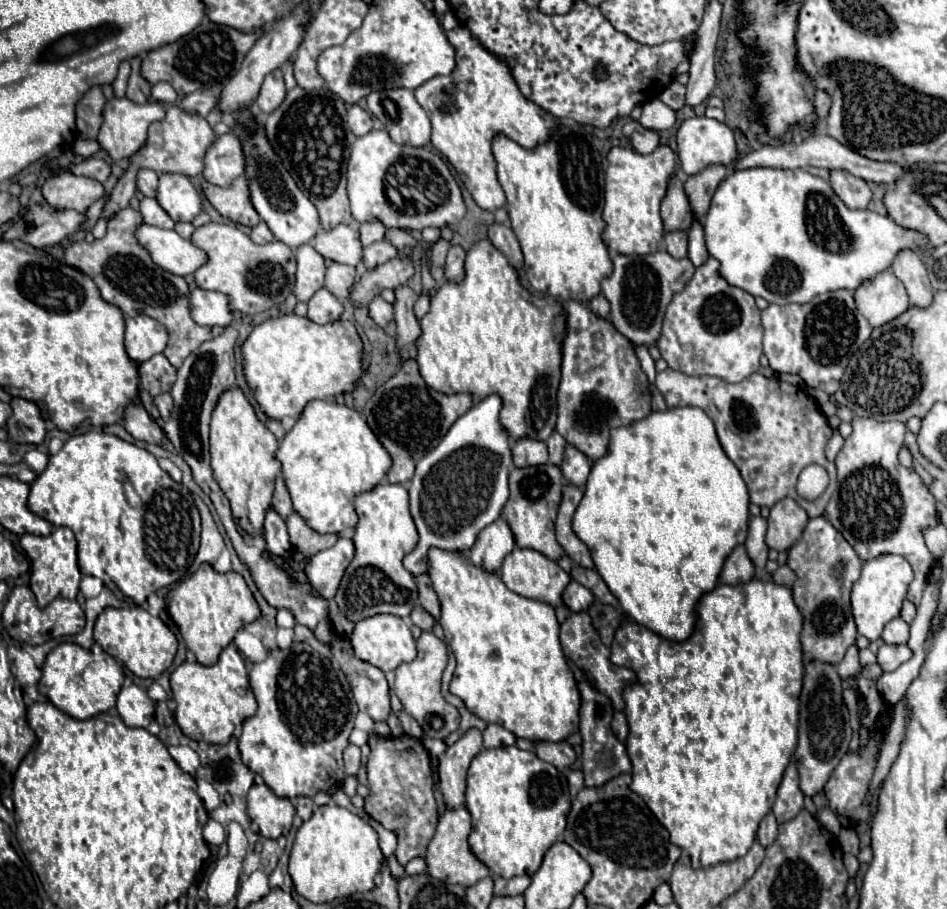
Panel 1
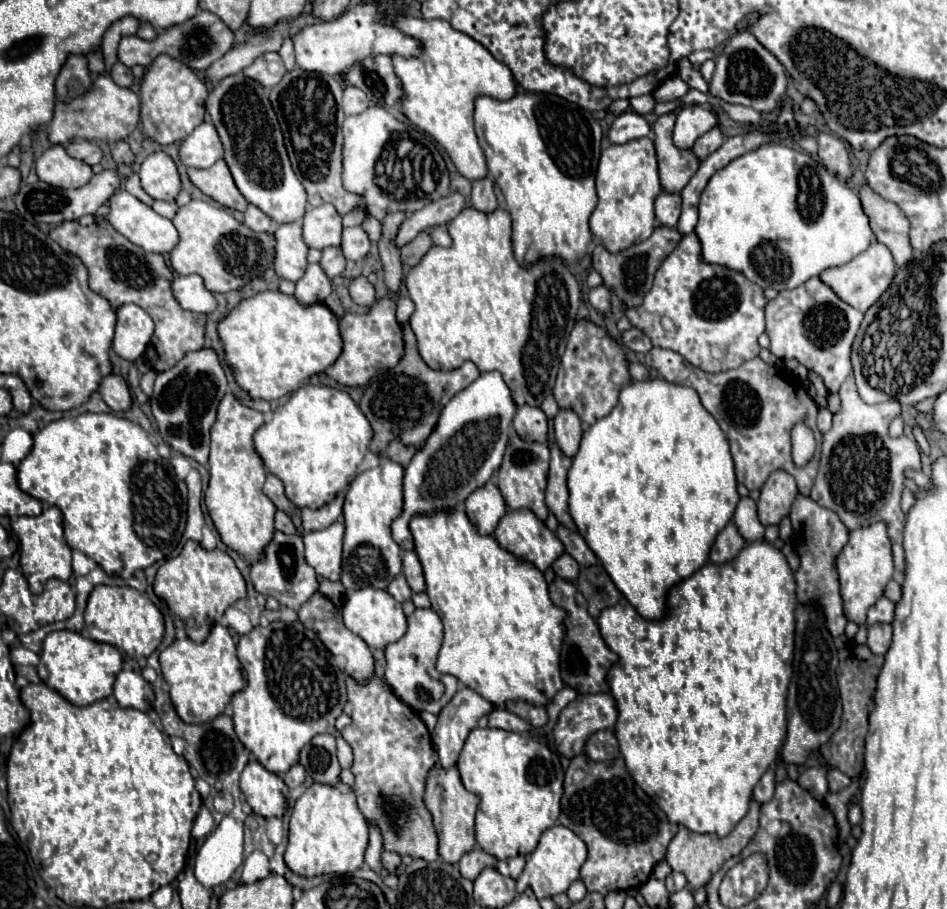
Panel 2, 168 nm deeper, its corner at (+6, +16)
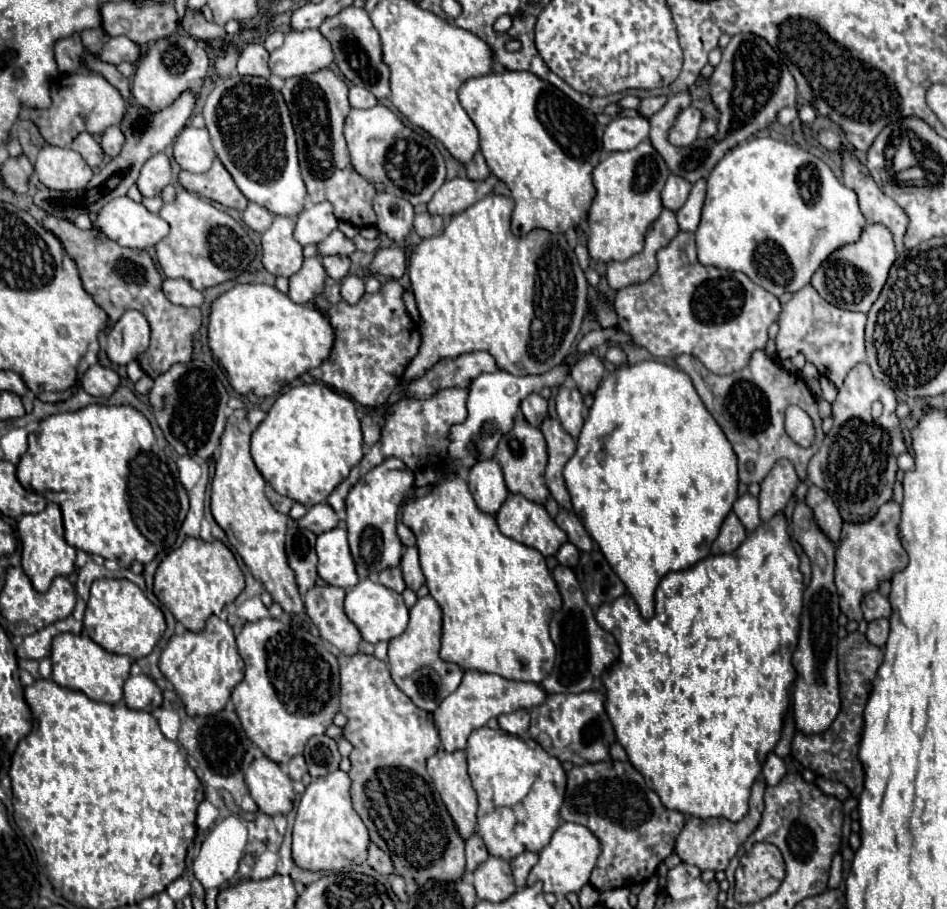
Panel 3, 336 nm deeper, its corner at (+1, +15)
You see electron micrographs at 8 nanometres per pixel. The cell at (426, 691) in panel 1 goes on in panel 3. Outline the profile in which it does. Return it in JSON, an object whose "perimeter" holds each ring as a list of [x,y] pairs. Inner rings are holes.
{"perimeter":[[[427,595],[417,599],[417,603],[409,609],[409,625],[403,635],[389,641],[389,669],[395,685],[421,709],[435,711],[439,703],[453,693],[463,677],[463,669],[457,663],[441,661],[439,647],[441,647],[441,609],[437,601]]]}

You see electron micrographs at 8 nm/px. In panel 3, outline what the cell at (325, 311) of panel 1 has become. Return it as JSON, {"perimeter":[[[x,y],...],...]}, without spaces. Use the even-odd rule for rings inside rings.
{"perimeter":[[[305,257],[301,269],[289,277],[289,297],[295,303],[307,303],[313,301],[321,291],[325,283],[325,269],[321,265],[321,259],[317,257]]]}

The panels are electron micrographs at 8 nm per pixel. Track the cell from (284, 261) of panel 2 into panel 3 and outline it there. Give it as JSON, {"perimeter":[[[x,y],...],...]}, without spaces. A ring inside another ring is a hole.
{"perimeter":[[[275,215],[271,227],[261,233],[261,263],[273,275],[291,277],[301,269],[303,247],[293,239],[295,221]]]}

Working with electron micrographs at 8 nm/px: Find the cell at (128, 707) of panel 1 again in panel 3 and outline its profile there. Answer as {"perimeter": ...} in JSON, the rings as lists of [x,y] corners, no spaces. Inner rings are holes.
{"perimeter":[[[131,675],[125,685],[125,703],[129,709],[141,709],[141,711],[153,711],[161,705],[163,695],[161,689],[155,685],[155,681],[147,675]]]}

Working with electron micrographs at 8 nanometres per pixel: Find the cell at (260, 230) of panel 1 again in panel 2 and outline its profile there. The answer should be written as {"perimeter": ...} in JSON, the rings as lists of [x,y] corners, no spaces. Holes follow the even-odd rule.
{"perimeter":[[[248,206],[248,210],[244,212],[244,224],[250,228],[250,230],[256,230],[256,232],[274,232],[276,224],[262,212],[258,210],[256,206]]]}

